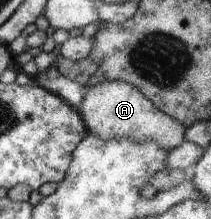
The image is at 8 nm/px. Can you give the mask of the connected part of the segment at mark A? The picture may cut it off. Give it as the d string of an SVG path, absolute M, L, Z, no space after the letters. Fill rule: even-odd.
M105 79L103 82L91 85L79 106L79 113L86 122L87 130L102 139L115 137L129 137L136 141L155 139L170 152L186 141L186 126L159 110L155 103L139 90L139 87L127 81Z

